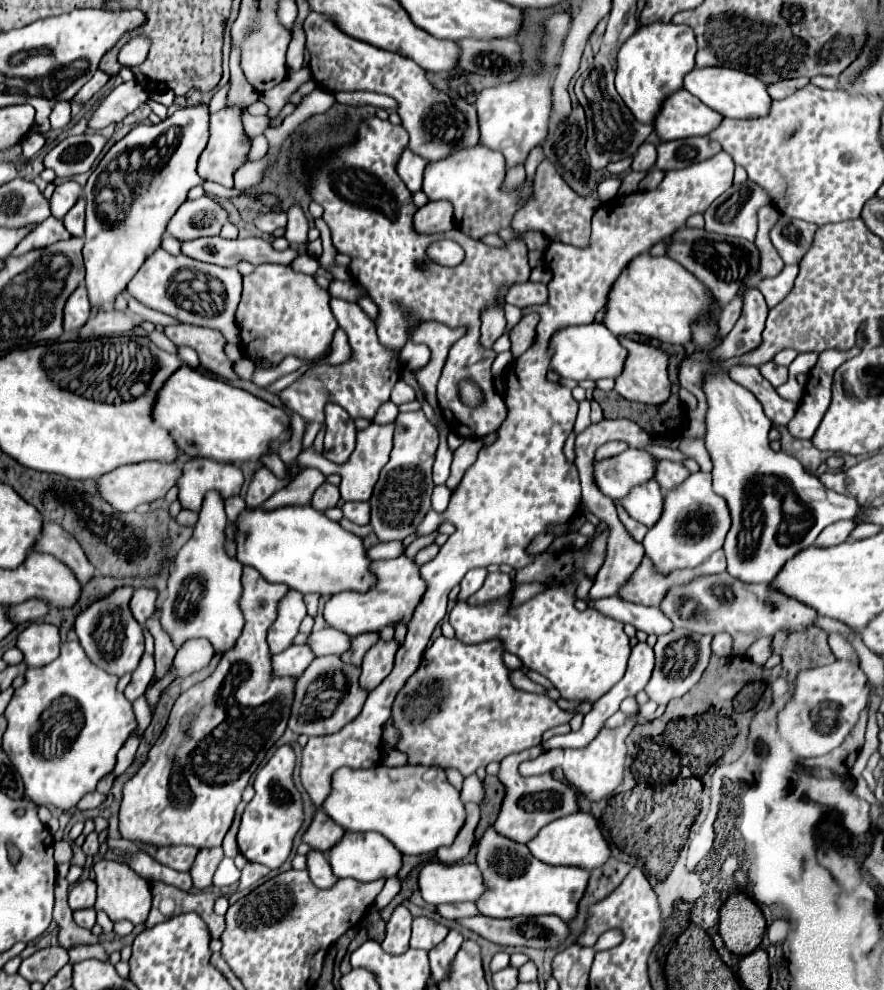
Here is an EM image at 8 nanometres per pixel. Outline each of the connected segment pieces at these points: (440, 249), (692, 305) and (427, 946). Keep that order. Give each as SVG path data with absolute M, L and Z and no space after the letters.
M437 241L437 243L429 245L427 257L437 265L453 267L453 265L459 265L463 261L465 253L455 241Z
M643 253L635 257L613 283L607 303L603 325L613 335L629 335L639 333L647 337L655 337L663 343L685 345L691 341L691 323L707 313L711 307L709 289L693 277L685 267L677 265L671 257L653 257Z
M417 917L417 919L413 919L413 933L411 933L409 947L431 951L437 943L441 943L445 939L447 933L449 931L447 931L445 925L435 923L427 917Z

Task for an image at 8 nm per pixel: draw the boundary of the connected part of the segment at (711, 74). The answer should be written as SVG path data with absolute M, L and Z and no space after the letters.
M695 67L685 75L683 89L701 99L701 103L705 103L709 109L717 111L723 117L733 117L733 119L761 117L769 111L771 105L771 97L767 95L767 87L763 81L757 81L757 77L745 71L729 67L705 67L705 69Z

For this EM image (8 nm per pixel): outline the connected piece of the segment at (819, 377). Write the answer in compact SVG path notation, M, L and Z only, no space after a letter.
M859 347L849 349L849 351L827 349L825 353L819 353L815 367L809 371L805 395L799 401L795 417L787 425L789 433L793 437L811 439L815 435L815 431L831 403L831 383L833 383L835 369L859 353L861 353Z

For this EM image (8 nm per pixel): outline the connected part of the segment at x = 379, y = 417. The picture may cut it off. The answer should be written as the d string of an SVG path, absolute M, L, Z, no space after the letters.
M387 401L387 403L383 403L383 405L379 407L379 411L377 411L377 415L375 415L373 423L377 423L377 425L393 423L393 421L395 421L395 417L397 417L397 413L399 413L397 405L395 405L395 403L391 403L391 401Z

